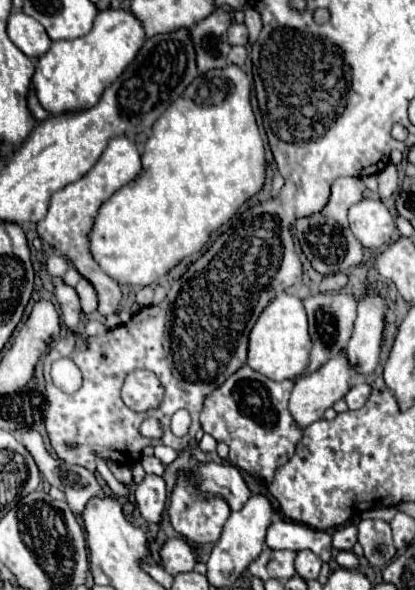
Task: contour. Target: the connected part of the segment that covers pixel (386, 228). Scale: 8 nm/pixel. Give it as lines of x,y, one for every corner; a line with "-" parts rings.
364,198
348,212
350,228
364,248
376,250
390,242
396,224
388,208
378,198

